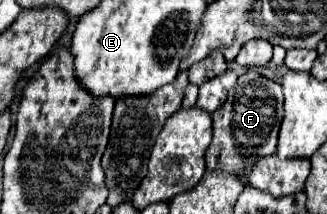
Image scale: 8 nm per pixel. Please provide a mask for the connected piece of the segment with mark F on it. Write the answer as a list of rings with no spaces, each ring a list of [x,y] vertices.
[[[249,68],[237,78],[237,84],[227,94],[227,102],[211,114],[213,140],[205,152],[209,170],[221,170],[245,180],[251,164],[263,156],[271,156],[277,146],[277,134],[283,120],[283,92],[273,80],[267,80]]]

